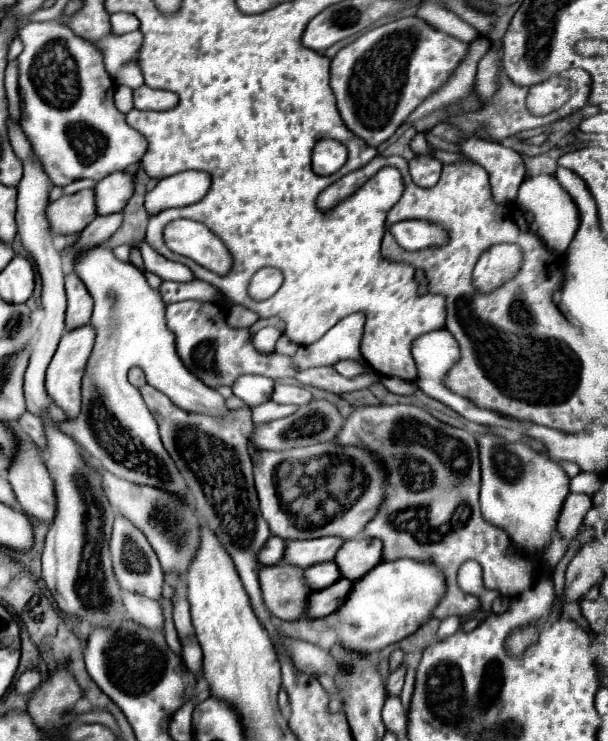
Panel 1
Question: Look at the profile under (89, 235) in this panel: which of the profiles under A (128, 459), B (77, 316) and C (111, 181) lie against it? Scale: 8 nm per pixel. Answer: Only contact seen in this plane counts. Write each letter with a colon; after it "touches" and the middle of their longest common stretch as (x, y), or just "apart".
A: touches (87, 248)
B: apart
C: touches (110, 214)

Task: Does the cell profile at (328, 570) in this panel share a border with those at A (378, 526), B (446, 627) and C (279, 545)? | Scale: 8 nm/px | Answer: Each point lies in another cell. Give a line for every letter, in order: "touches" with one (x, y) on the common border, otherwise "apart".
A: apart
B: apart
C: apart

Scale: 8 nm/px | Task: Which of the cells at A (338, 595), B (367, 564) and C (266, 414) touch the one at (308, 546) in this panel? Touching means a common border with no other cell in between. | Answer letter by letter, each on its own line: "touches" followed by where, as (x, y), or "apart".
A: apart
B: touches (338, 550)
C: apart

